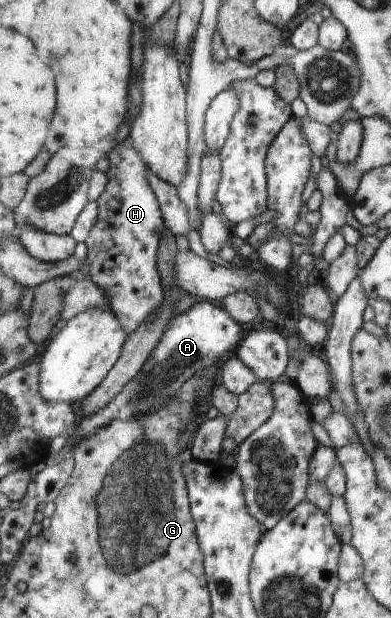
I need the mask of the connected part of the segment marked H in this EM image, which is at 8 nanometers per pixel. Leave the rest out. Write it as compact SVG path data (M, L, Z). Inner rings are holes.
M127 139L106 151L108 183L97 203L97 223L85 239L91 281L104 291L109 306L117 313L130 336L164 303L162 277L157 273L157 245L164 221L159 199L151 190L147 174L151 172Z

